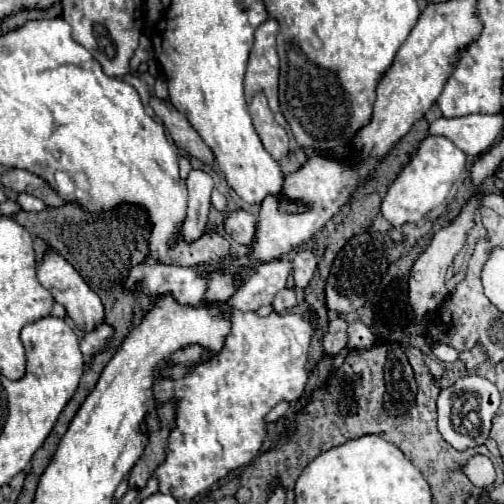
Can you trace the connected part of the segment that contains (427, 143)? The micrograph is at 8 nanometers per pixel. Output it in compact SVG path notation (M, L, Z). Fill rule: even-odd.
M427 137L421 141L417 153L411 157L411 161L401 169L401 173L391 183L383 203L381 213L383 217L393 225L403 223L417 223L423 219L431 209L445 203L453 183L461 179L467 165L465 153L447 137Z

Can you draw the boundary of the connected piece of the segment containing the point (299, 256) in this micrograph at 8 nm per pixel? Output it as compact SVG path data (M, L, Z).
M299 251L293 257L293 265L295 265L295 271L293 271L295 287L305 289L317 269L317 257L311 251Z

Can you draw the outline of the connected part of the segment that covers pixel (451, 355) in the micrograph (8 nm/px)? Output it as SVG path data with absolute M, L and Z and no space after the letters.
M435 343L431 351L433 351L433 355L435 355L437 359L441 359L441 361L445 361L445 363L453 363L453 361L459 357L459 353L457 353L453 347L445 345L445 343Z

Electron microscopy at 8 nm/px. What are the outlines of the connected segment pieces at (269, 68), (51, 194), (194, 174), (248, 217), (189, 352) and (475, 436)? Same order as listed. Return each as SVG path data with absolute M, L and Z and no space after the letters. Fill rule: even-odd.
M273 17L255 29L255 45L245 73L245 99L249 101L257 91L263 91L273 113L279 111L279 57L275 49L277 31L279 23Z
M11 169L7 171L3 177L1 177L3 185L11 191L17 191L17 193L29 193L29 195L37 195L39 199L45 199L47 205L51 207L61 207L65 205L67 201L61 199L55 189L45 181L41 179L39 175L31 173L31 171L23 171L23 169Z
M193 169L187 177L187 217L183 223L183 241L193 243L199 237L205 235L205 227L209 221L209 209L211 209L211 191L213 191L213 179Z
M239 209L239 211L227 213L227 217L223 221L223 229L233 241L237 241L241 245L249 245L253 239L255 221L257 221L257 217L253 213Z
M185 347L181 351L177 351L177 355L173 355L173 361L177 363L197 363L201 359L203 351L201 347Z
M481 375L459 377L453 385L443 387L437 397L437 427L443 439L457 451L467 451L485 445L491 433L493 419L501 405L497 387Z

